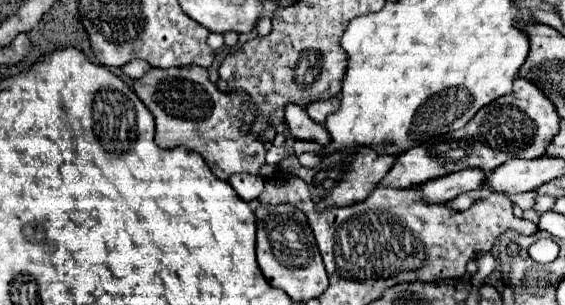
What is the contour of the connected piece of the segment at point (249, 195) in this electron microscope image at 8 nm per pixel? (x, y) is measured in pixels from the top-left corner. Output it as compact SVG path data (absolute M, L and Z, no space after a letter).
M232 174L232 178L228 180L230 186L236 190L236 194L244 200L244 202L252 202L260 196L262 188L264 188L264 178L262 176L250 176L250 174Z

